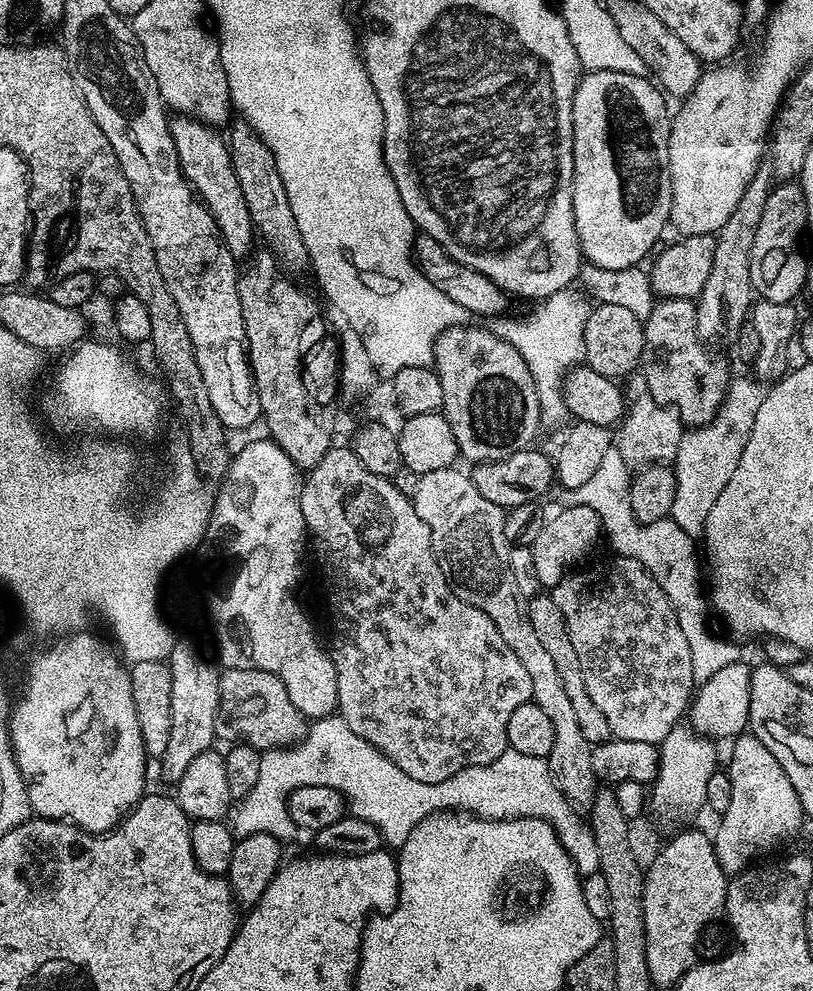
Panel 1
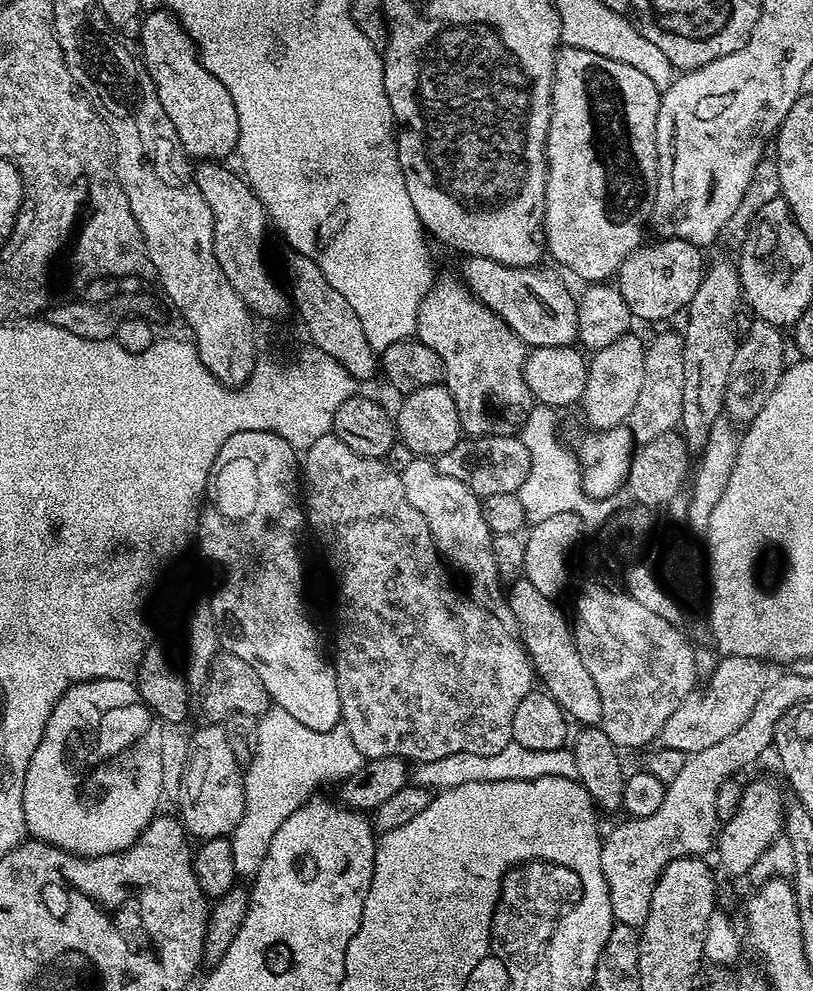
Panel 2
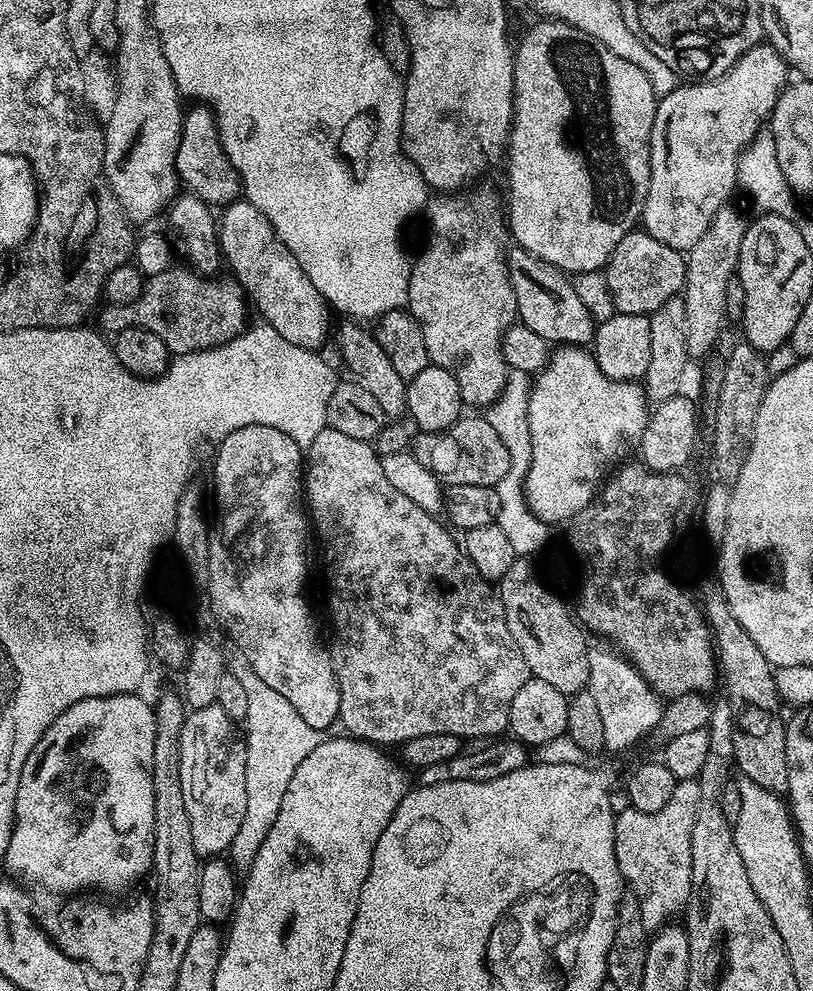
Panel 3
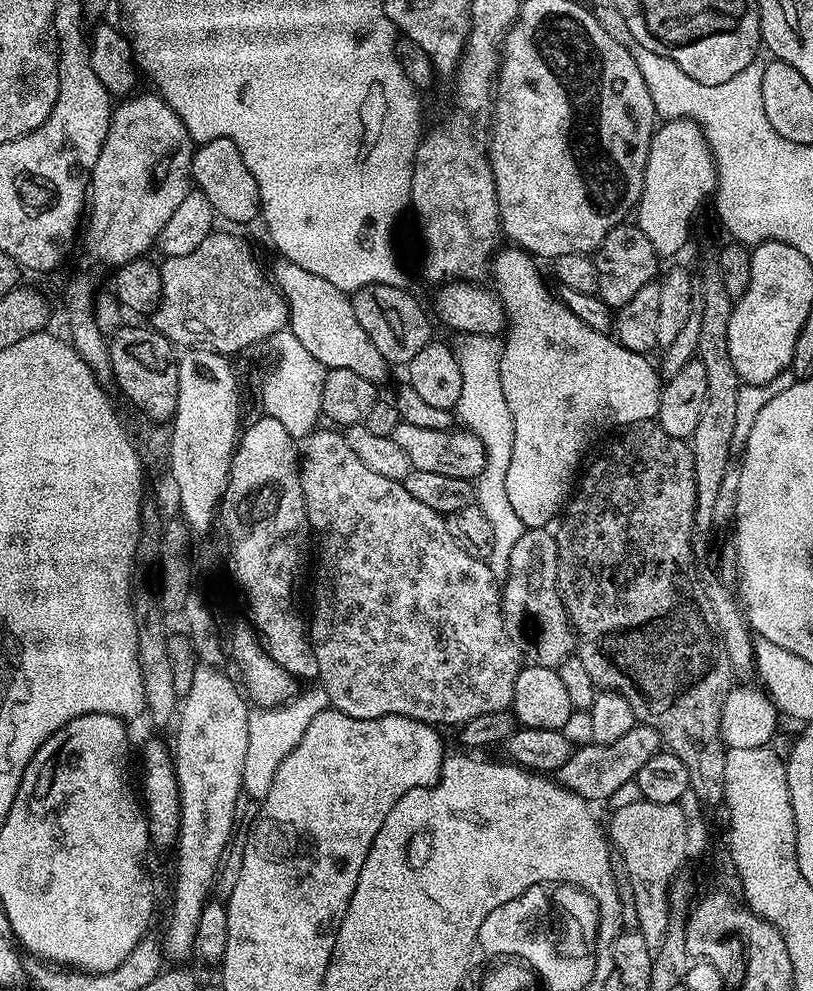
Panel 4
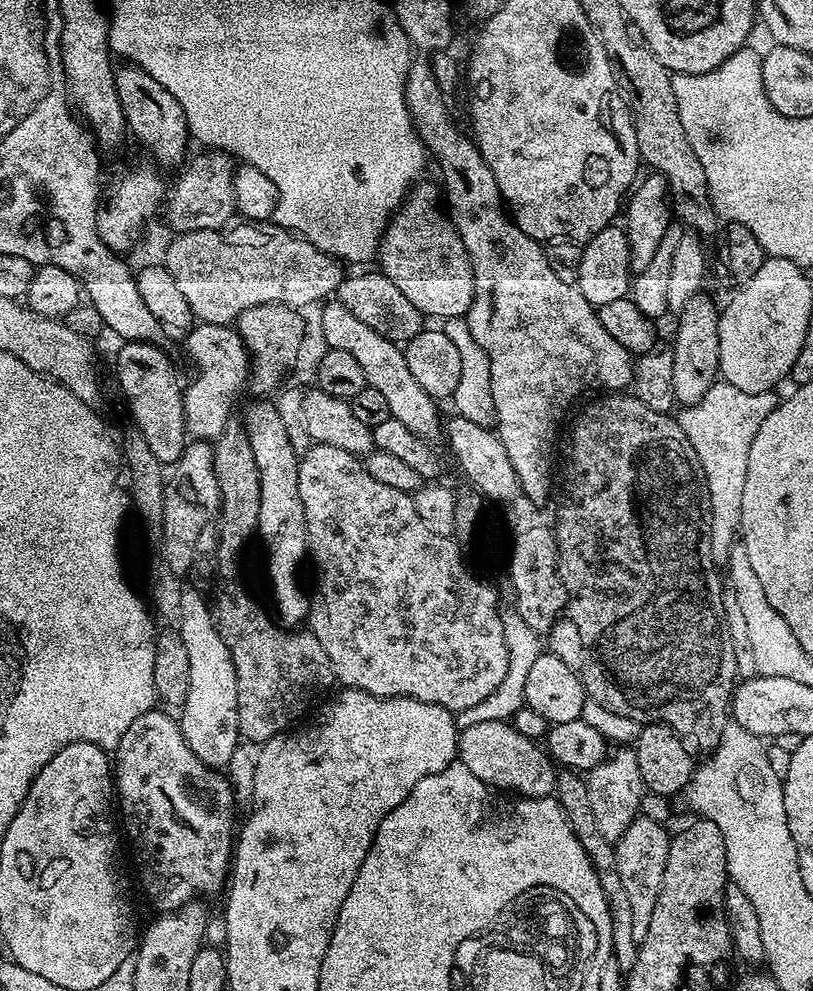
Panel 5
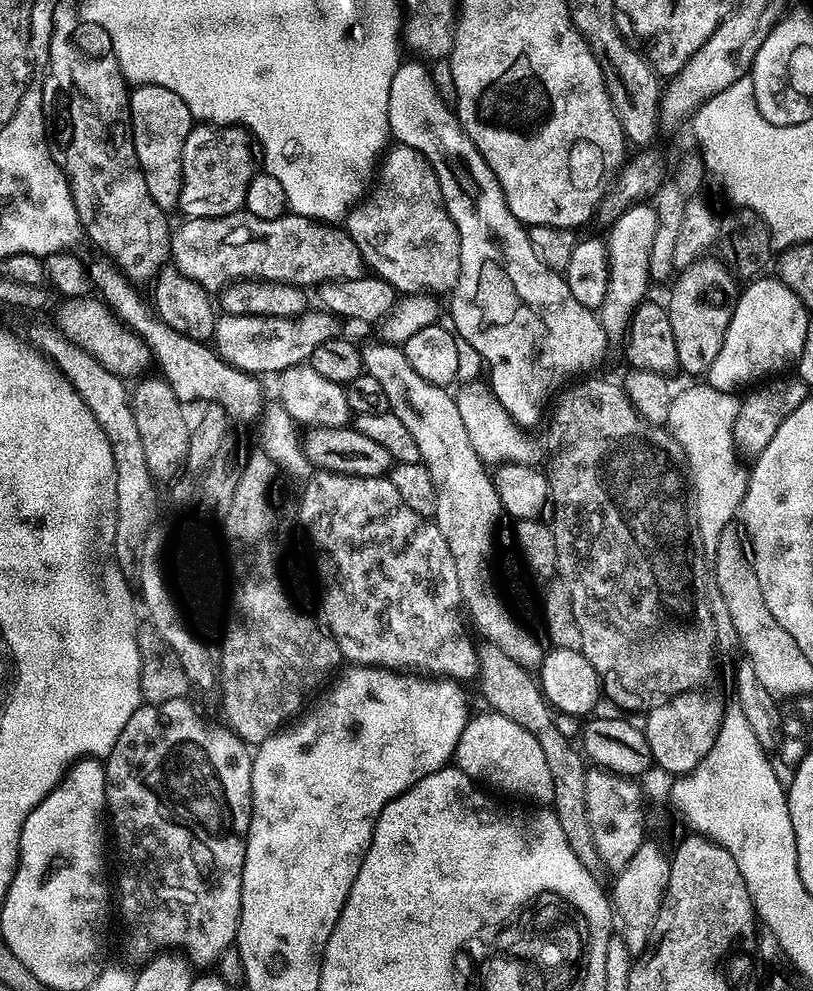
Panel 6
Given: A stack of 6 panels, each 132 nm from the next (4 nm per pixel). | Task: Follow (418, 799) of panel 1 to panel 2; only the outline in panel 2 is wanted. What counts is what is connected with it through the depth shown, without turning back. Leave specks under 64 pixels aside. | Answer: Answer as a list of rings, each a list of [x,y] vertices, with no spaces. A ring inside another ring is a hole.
[[[272,706],[259,717],[257,728],[257,753],[244,772],[246,810],[242,814],[242,822],[238,822],[230,837],[234,870],[240,878],[256,875],[258,866],[262,866],[262,858],[266,858],[266,850],[270,850],[270,838],[278,834],[278,826],[282,826],[294,810],[313,799],[315,792],[312,791],[319,784],[326,780],[344,780],[362,770],[365,761],[343,722],[335,724],[328,732],[310,730],[310,726],[302,726],[302,722],[286,714],[286,710]],[[513,743],[498,750],[498,754],[450,754],[450,758],[438,758],[434,762],[420,764],[417,769],[414,772],[415,783],[421,788],[432,790],[462,786],[466,782],[533,780],[543,776],[565,776],[574,780],[578,774],[574,754],[567,747],[558,750],[526,750]]]

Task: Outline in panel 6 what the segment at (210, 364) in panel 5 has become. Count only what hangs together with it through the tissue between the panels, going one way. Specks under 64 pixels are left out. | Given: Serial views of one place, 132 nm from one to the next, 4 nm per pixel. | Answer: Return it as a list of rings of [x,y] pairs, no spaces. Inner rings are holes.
[[[305,310],[299,316],[230,316],[221,315],[216,322],[214,347],[224,359],[225,364],[233,364],[241,372],[261,374],[260,372],[276,372],[284,374],[289,370],[299,368],[305,362],[311,361],[314,350],[326,342],[337,339],[341,335],[341,317],[327,310],[312,312]]]

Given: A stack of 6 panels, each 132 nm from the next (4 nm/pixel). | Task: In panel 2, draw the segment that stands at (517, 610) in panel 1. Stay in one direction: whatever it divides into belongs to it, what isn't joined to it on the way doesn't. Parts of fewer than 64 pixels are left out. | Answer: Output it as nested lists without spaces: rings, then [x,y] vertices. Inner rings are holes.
[[[416,458],[400,473],[402,490],[410,498],[410,506],[426,518],[426,526],[436,544],[436,550],[453,569],[457,568],[468,579],[467,595],[488,610],[502,626],[511,629],[516,623],[506,599],[506,588],[500,578],[494,535],[489,528],[485,511],[480,510],[481,497],[476,496],[458,478],[442,474],[428,458]]]

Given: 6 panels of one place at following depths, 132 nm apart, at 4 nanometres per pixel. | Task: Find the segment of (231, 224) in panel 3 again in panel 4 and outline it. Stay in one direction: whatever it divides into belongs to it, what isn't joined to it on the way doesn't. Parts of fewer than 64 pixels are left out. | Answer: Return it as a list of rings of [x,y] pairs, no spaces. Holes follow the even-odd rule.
[[[276,258],[272,268],[270,264],[270,279],[288,303],[288,328],[294,334],[294,338],[298,338],[298,342],[302,342],[302,346],[306,346],[306,350],[310,350],[310,354],[314,354],[314,358],[318,358],[318,362],[322,362],[325,369],[354,370],[354,374],[359,374],[370,383],[383,385],[382,382],[390,371],[389,362],[386,358],[382,358],[382,354],[378,354],[374,342],[370,342],[366,330],[362,330],[362,325],[354,314],[349,293],[338,290],[338,286],[326,282],[326,278],[318,278],[318,274],[310,274],[310,270],[302,270],[302,266],[294,266],[294,262],[283,258]]]

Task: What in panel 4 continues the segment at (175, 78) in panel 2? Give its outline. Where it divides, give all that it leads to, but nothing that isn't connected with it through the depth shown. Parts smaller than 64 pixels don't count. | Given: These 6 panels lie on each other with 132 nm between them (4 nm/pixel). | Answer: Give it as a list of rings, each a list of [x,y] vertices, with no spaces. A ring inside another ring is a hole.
[[[230,138],[203,141],[192,153],[192,178],[195,187],[207,198],[213,213],[232,224],[248,224],[260,216],[260,195],[254,174],[242,162],[238,146]]]

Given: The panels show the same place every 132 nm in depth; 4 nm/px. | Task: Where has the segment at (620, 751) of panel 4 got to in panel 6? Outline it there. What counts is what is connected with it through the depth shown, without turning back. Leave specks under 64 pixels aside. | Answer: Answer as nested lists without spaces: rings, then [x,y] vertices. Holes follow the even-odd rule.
[[[484,710],[481,716],[473,715],[469,719],[468,725],[458,738],[454,764],[485,789],[497,788],[508,796],[533,800],[533,805],[536,806],[551,805],[554,798],[550,765],[542,755],[542,746],[538,746],[538,738],[534,738],[530,730],[522,730],[518,722],[510,722],[510,718],[497,712]]]

